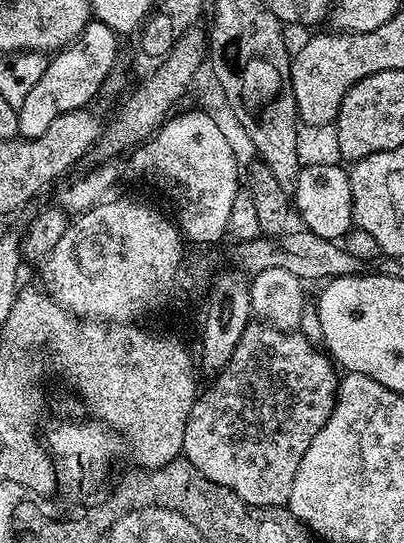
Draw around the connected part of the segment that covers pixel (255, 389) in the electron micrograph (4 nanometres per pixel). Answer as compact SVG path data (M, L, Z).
M251 321L243 329L243 337L239 337L231 361L216 372L214 379L217 380L206 391L204 388L191 405L191 417L187 417L187 429L183 433L183 458L191 461L207 481L231 489L247 505L286 506L291 485L295 485L295 473L299 473L299 461L303 461L307 445L327 425L327 417L331 417L337 404L339 371L334 360L306 335Z

